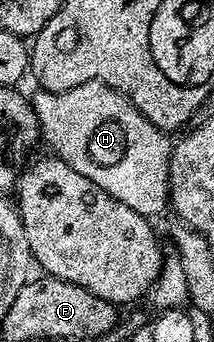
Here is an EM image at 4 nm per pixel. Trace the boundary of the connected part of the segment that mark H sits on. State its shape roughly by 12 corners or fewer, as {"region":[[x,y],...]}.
{"region":[[102,80],[31,93],[43,143],[122,206],[170,204],[169,133]]}

